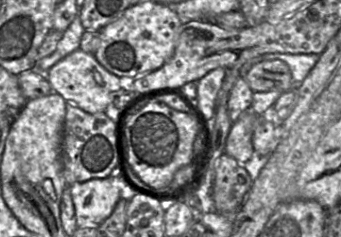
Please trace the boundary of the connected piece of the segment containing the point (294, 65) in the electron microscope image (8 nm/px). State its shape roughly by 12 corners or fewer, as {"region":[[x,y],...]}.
{"region":[[268,53],[246,62],[240,76],[246,80],[252,66],[281,60],[292,75],[292,89],[304,80],[318,54]]}

